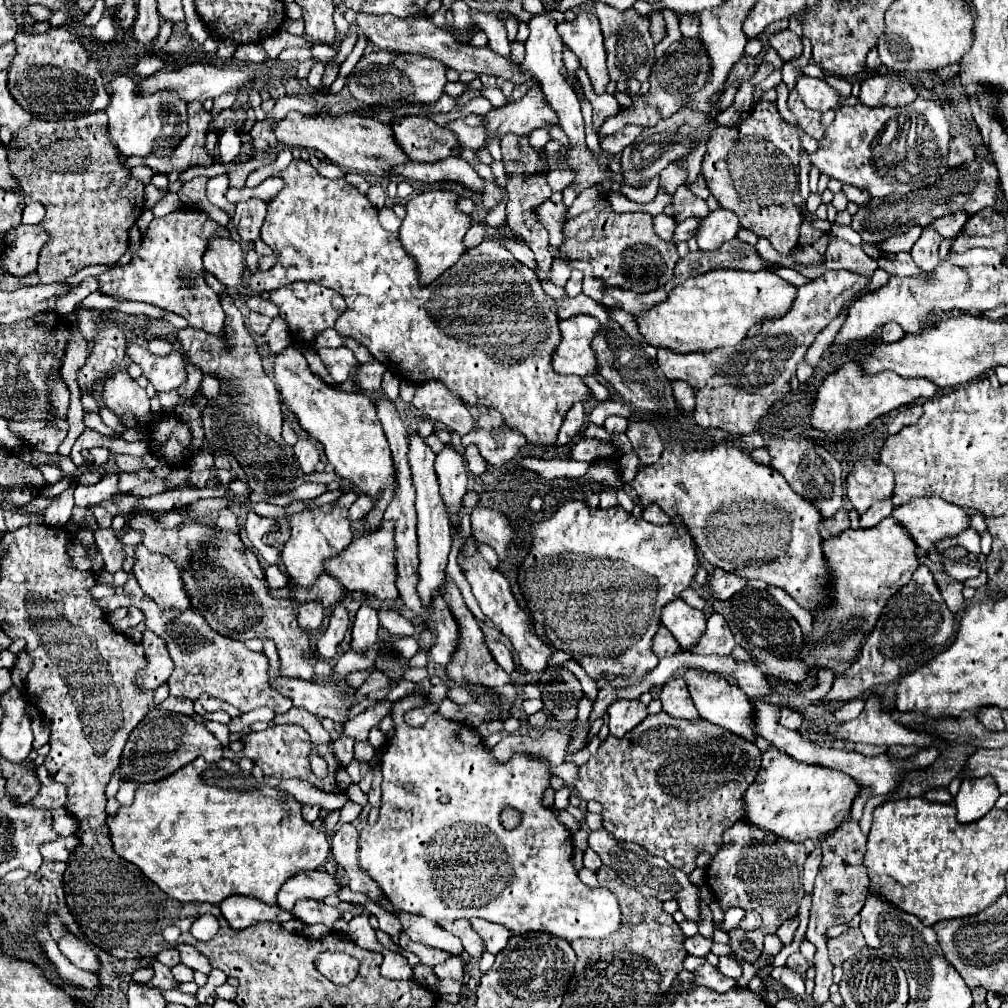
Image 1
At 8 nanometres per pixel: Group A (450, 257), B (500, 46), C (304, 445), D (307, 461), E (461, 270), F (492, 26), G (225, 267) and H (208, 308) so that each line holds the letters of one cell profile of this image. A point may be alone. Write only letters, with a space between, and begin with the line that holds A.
A
B F
C D
E
G
H

